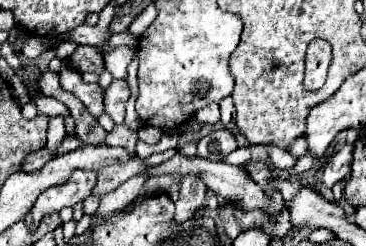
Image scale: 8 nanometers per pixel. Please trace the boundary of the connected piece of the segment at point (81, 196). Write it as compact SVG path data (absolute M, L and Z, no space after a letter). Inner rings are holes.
M95 170L73 172L73 178L65 186L55 186L55 190L47 190L45 194L41 194L33 210L29 210L29 214L25 216L27 222L37 224L45 214L51 214L53 210L59 212L65 206L75 206L79 200L85 200L87 196L91 196L95 184L97 184Z

